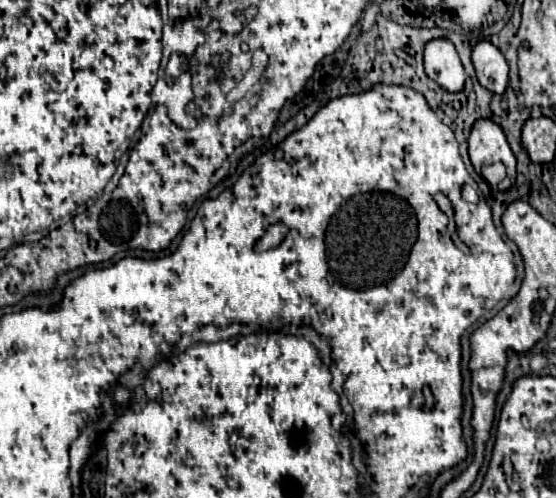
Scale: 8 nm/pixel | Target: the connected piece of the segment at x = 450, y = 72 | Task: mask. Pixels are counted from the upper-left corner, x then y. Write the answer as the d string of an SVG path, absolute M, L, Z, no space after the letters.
M434 39L424 51L426 75L436 81L442 89L458 93L464 89L464 67L454 45L448 39Z

